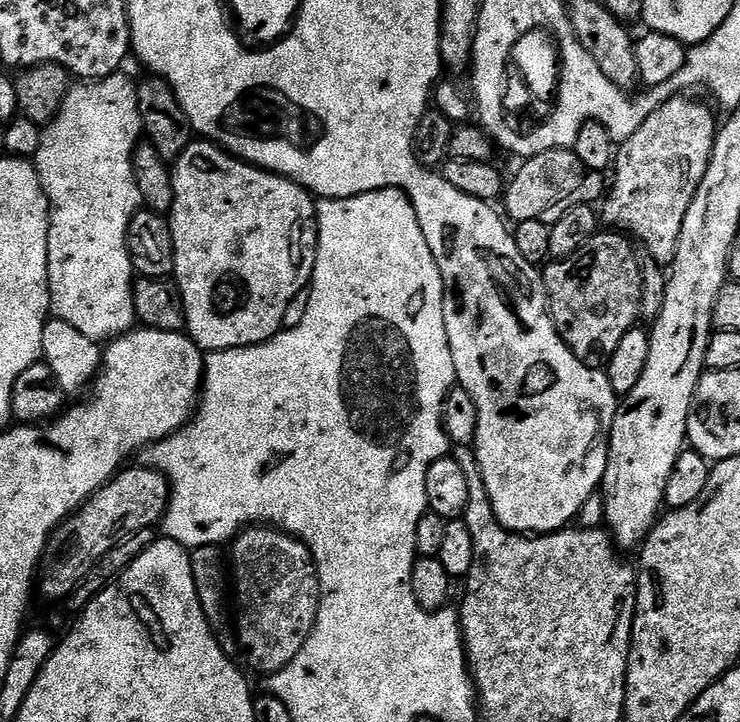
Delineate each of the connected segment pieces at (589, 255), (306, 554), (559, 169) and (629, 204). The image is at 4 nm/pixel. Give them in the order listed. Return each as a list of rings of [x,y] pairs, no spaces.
[[[616,230],[604,231],[591,236],[574,255],[566,257],[565,260],[552,260],[542,272],[544,288],[548,291],[548,312],[552,315],[558,334],[564,339],[568,349],[583,364],[589,366],[607,365],[614,350],[618,350],[618,342],[622,342],[624,335],[630,329],[637,327],[641,319],[641,257],[636,256],[635,250],[632,249],[633,241],[627,235]]]
[[[249,526],[231,541],[232,560],[230,556],[230,576],[234,581],[234,632],[236,628],[236,636],[240,639],[240,648],[244,651],[243,663],[253,668],[256,672],[264,672],[263,674],[271,674],[282,670],[290,662],[294,662],[294,654],[298,654],[298,650],[302,650],[302,646],[306,646],[306,638],[310,638],[310,634],[316,625],[316,615],[318,614],[318,606],[320,605],[320,579],[316,573],[316,559],[312,557],[312,551],[296,539],[288,532],[282,532],[278,528],[271,526]]]
[[[551,148],[536,156],[527,157],[521,164],[524,165],[507,181],[502,197],[507,219],[516,224],[539,220],[548,207],[554,206],[554,202],[570,198],[570,194],[574,194],[574,190],[582,186],[586,171],[578,154],[571,148]]]
[[[688,94],[671,96],[665,104],[658,106],[658,110],[654,110],[654,114],[650,114],[650,118],[646,118],[646,122],[642,122],[642,126],[638,126],[638,130],[634,130],[634,134],[630,134],[628,140],[619,145],[614,161],[616,177],[613,180],[611,177],[610,191],[602,204],[603,223],[605,220],[608,223],[605,225],[623,230],[637,241],[640,239],[644,243],[643,251],[654,257],[661,266],[671,265],[676,259],[682,222],[686,219],[686,210],[690,210],[690,202],[694,202],[698,186],[706,174],[718,131],[715,114],[702,101],[691,100],[692,98]]]

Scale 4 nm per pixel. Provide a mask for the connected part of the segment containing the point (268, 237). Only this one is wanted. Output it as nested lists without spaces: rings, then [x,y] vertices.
[[[203,138],[193,139],[190,146],[177,160],[172,168],[172,185],[174,186],[174,202],[170,213],[172,225],[172,237],[174,238],[174,254],[176,255],[176,270],[174,283],[180,287],[184,313],[188,323],[186,332],[192,337],[200,349],[205,353],[221,352],[231,348],[248,348],[251,344],[264,344],[271,340],[277,332],[284,328],[286,310],[290,302],[294,302],[294,294],[305,291],[312,283],[312,271],[316,261],[316,206],[308,189],[296,184],[287,176],[279,176],[277,172],[268,172],[264,168],[257,168],[254,164],[248,164],[239,160],[232,153],[224,151],[219,144]]]

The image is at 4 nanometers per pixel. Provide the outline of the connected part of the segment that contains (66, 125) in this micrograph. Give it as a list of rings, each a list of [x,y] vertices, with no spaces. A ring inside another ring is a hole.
[[[118,71],[113,76],[107,76],[101,80],[73,83],[58,110],[58,114],[43,129],[40,149],[34,158],[40,181],[44,187],[44,193],[48,196],[48,211],[50,212],[48,289],[50,290],[50,302],[52,303],[51,315],[62,322],[70,322],[70,326],[74,326],[74,330],[82,330],[82,334],[86,334],[86,338],[97,342],[111,342],[117,336],[133,331],[138,324],[136,311],[134,310],[134,294],[132,293],[134,269],[132,259],[128,253],[128,231],[130,230],[130,222],[142,208],[140,191],[136,181],[136,168],[132,164],[132,158],[136,155],[137,147],[141,143],[144,123],[138,110],[137,81],[135,79],[132,81],[130,77],[124,75],[123,71]]]

